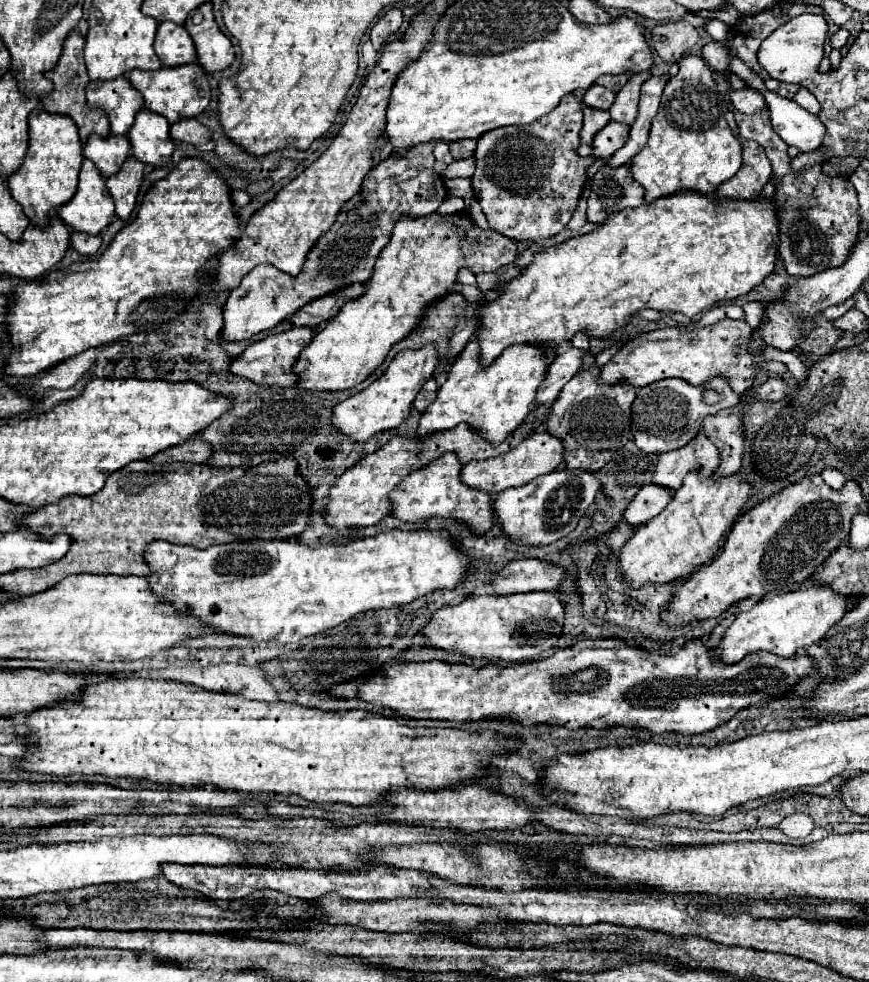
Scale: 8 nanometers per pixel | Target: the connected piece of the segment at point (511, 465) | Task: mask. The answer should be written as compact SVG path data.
M535 431L517 449L511 449L505 455L491 457L485 461L469 461L467 465L463 465L461 477L469 487L475 487L487 493L499 493L509 487L525 485L525 481L533 481L535 477L557 469L557 465L561 465L561 457L563 457L563 445L559 437L553 437L551 433L545 433L545 431L539 431L539 433Z

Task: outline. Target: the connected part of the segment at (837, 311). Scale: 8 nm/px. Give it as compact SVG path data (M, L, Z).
M849 297L849 299L843 301L840 305L826 308L825 311L822 312L822 315L825 319L829 319L829 321L831 321L831 319L837 319L837 317L845 315L851 307L853 307L853 297Z

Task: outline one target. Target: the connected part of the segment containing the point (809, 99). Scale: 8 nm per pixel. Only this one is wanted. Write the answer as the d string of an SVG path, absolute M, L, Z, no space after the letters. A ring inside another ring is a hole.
M801 87L801 89L795 93L793 101L795 101L795 103L799 103L799 105L801 105L803 109L807 109L809 113L815 113L815 115L817 115L817 113L819 113L819 109L821 109L821 107L819 107L819 103L817 103L817 99L815 99L815 97L805 89L805 87Z

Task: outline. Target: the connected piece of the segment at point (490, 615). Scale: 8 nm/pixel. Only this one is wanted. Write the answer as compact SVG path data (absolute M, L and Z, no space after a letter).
M529 591L529 593L515 593L515 595L489 595L489 597L469 597L465 599L463 603L459 605L447 605L447 607L441 607L439 611L433 613L431 621L423 627L423 635L429 637L429 643L431 647L439 647L439 649L451 649L455 653L461 653L461 655L467 655L467 657L487 657L487 659L501 659L501 661L523 661L523 659L535 659L535 657L547 657L549 651L553 653L553 649L537 649L541 645L537 645L533 639L537 637L559 637L561 631L563 631L563 621L565 621L565 609L563 609L563 603L559 601L557 593L549 593L549 591Z

